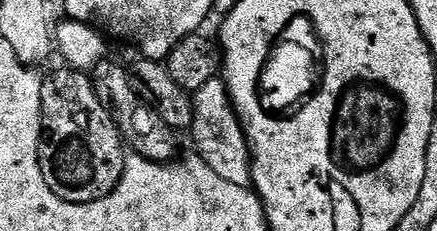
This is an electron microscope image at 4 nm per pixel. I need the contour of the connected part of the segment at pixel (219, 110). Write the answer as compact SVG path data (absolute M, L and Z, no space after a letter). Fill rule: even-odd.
M220 76L211 78L193 94L193 123L191 134L197 144L196 152L217 175L229 183L248 186L253 180L253 166L249 156L249 145L241 129L241 120L233 110L233 100L229 98L229 89Z

